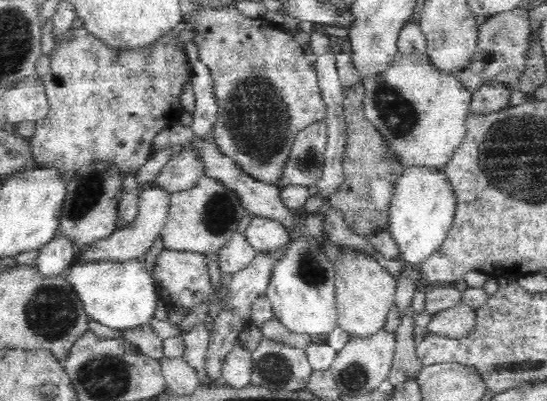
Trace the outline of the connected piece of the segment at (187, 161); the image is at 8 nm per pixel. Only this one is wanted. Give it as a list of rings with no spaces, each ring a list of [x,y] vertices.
[[[189,146],[179,155],[174,154],[162,166],[160,172],[156,174],[156,178],[152,178],[145,184],[144,182],[137,184],[134,192],[140,195],[146,188],[157,188],[157,190],[161,190],[165,194],[184,192],[186,189],[193,187],[202,175],[204,175],[202,165],[195,159]]]

